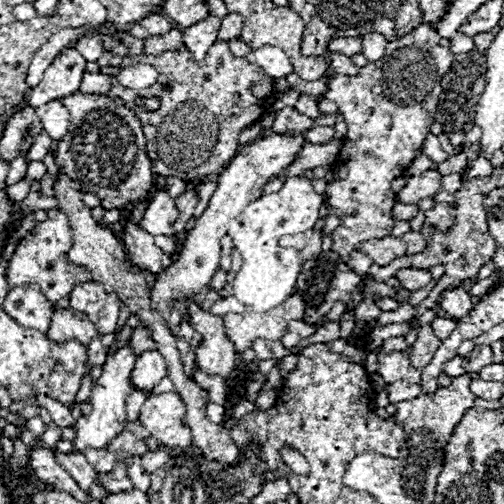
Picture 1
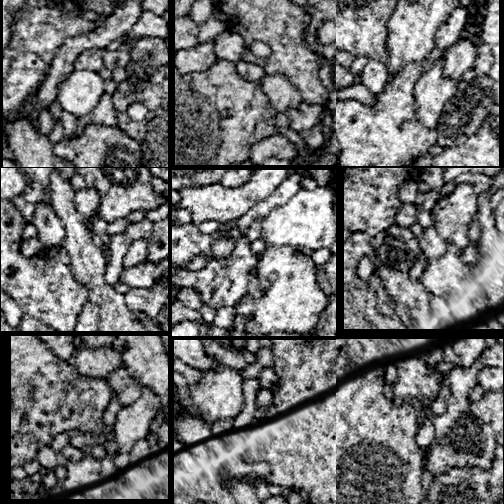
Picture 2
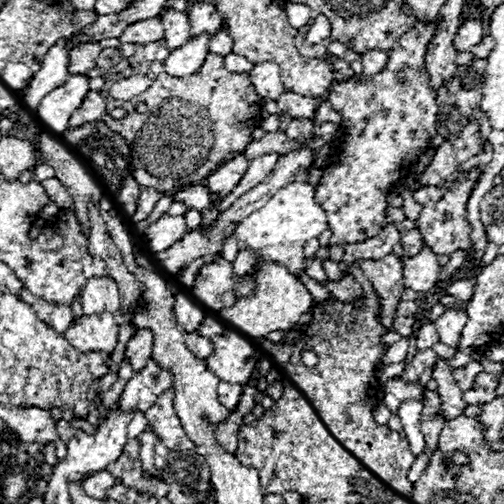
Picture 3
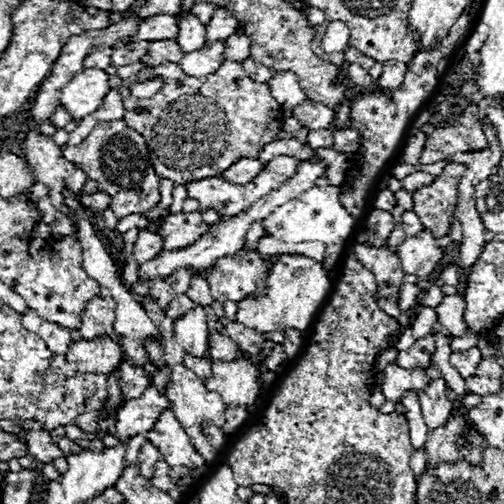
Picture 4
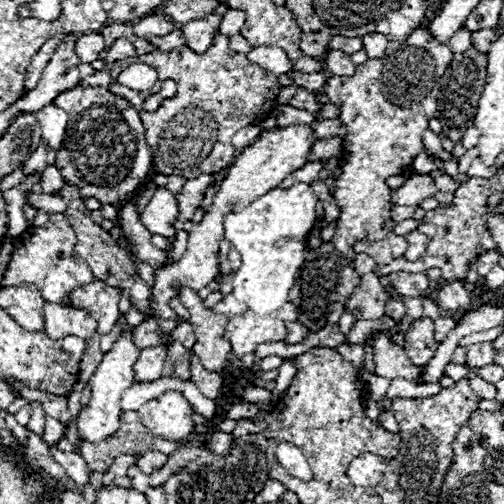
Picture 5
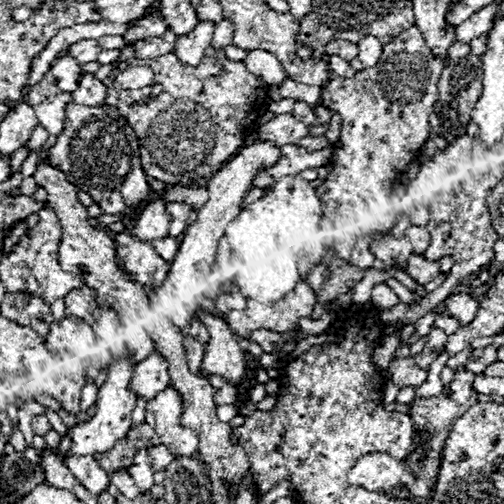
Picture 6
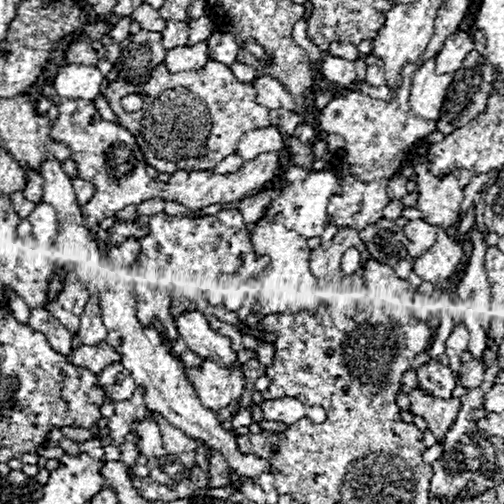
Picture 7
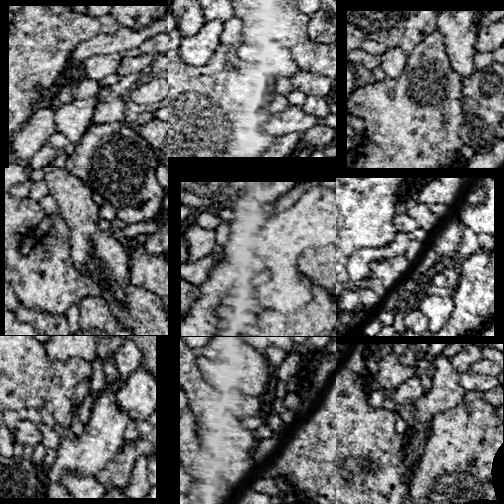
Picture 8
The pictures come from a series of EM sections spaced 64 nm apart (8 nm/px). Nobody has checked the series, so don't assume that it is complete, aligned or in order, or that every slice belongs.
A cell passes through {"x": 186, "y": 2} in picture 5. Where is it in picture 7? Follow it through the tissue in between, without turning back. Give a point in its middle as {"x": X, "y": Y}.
{"x": 177, "y": 35}

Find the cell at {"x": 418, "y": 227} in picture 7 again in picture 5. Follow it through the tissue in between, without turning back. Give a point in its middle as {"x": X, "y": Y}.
{"x": 417, "y": 242}

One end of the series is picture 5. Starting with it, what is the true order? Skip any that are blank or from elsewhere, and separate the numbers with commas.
5, 1, 6, 8, 3, 4, 2, 7

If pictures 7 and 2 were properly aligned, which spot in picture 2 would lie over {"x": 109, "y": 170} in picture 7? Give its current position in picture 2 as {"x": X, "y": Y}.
{"x": 114, "y": 176}

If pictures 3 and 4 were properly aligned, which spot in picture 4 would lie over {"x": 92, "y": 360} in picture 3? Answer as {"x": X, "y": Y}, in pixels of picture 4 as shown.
{"x": 91, "y": 376}

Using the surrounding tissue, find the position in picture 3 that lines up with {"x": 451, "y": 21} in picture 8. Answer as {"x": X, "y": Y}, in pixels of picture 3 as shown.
{"x": 432, "y": 16}

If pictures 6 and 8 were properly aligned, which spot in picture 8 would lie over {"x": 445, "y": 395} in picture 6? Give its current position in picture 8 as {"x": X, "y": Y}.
{"x": 429, "y": 391}

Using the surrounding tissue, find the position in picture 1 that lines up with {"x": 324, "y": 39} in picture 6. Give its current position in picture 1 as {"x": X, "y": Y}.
{"x": 329, "y": 37}

